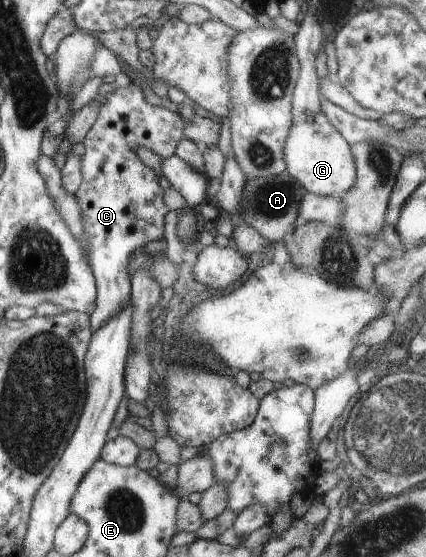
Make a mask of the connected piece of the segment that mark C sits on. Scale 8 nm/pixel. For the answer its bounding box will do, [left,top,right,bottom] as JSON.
[74,84,183,333]

